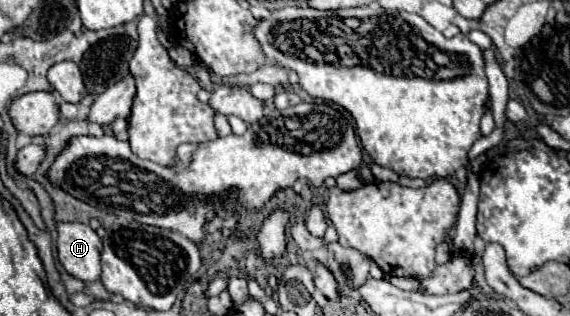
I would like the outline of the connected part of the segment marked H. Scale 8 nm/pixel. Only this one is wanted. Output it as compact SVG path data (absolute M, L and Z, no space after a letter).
M58 223L58 259L64 269L82 281L100 279L102 239L84 223Z

